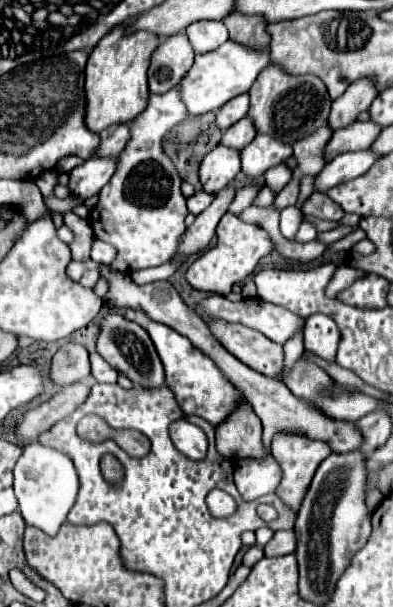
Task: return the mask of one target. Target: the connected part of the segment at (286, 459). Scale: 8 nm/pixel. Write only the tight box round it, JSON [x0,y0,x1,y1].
[271,432,333,510]

